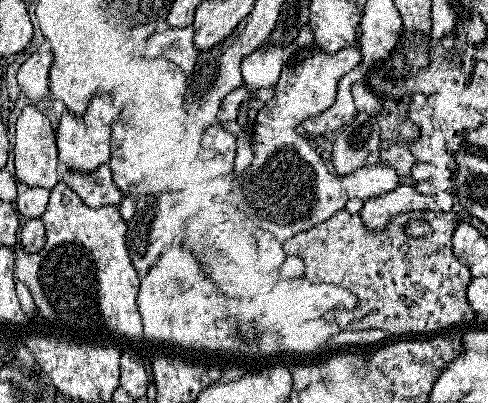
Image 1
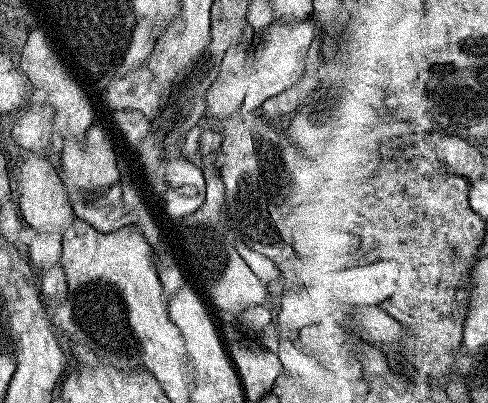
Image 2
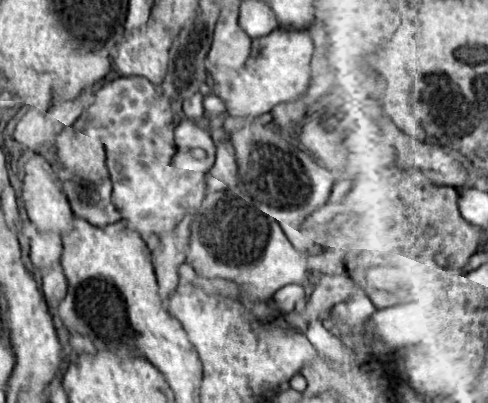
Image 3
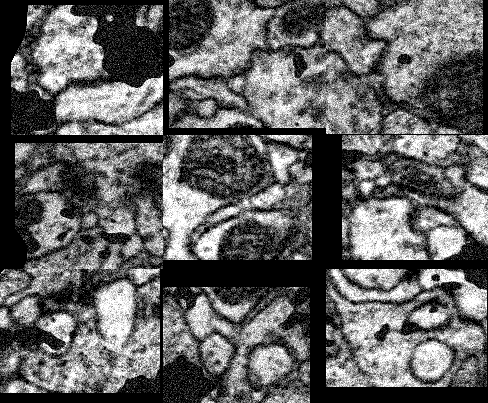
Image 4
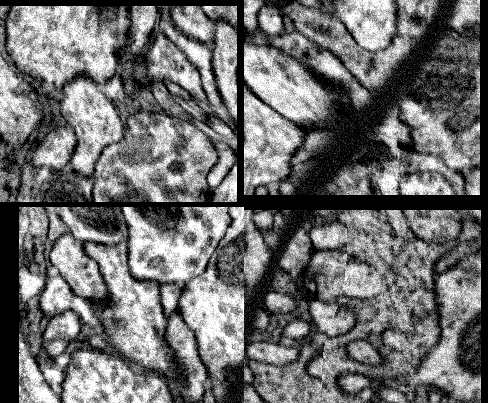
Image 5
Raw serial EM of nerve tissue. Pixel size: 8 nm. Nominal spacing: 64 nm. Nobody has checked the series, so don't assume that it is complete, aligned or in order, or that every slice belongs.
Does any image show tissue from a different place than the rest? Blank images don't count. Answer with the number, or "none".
none

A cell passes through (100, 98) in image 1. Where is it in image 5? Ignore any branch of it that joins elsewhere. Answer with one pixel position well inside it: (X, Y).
(94, 118)

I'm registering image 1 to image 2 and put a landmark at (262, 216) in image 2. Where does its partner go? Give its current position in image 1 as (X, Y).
(287, 196)

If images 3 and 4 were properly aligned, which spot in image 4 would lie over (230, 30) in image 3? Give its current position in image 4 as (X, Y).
(435, 218)

